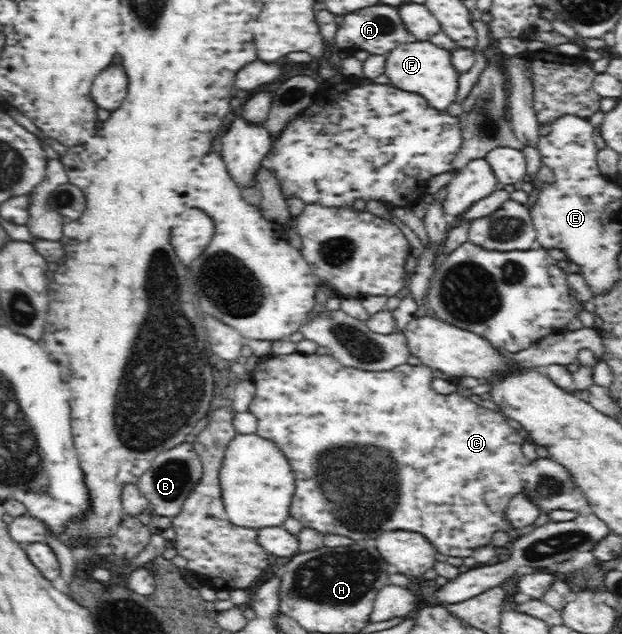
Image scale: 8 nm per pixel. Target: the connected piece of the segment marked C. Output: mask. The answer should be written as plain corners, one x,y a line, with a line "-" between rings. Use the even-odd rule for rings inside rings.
297,351
291,354
271,354
261,358
251,373
251,382
255,386
255,395
253,396
253,399
251,399
248,412
251,413
251,415
255,415
255,419
257,419
254,434
266,437
271,441
271,443
279,443
277,446
283,449
283,456
287,457
287,459
291,459
291,463
289,464
291,465
291,469
293,469
293,473
295,473
295,493
291,500
290,516
293,517
293,519
297,519
305,529
317,531
322,533
324,536
342,535
351,538
354,541
361,541
361,539
377,539
377,537
383,535
387,529
389,529
389,531
413,530
416,531
417,534
425,535
428,541
431,541
433,546
437,547
437,551
443,553
443,555
449,555
449,557
471,557
479,546
486,546
487,543
491,543
493,533
503,531
503,527
507,527
507,525
505,525
505,507
507,507
507,503
514,498
513,495
517,495
517,493
521,491
521,487
525,486
521,485
521,483
525,483
525,478
521,477
521,475
525,475
527,465
529,465
530,461
522,452
524,438
519,435
517,429
513,429
513,427
507,423
505,416
501,416
499,413
491,411
491,409
487,409
487,407
483,407
483,405
477,405
475,401
471,401
469,396
465,397
465,395
455,395
455,392
453,395
441,395
441,393
437,393
433,388
433,379
435,378
433,370
425,364
412,365
407,362
385,371
365,371
364,369
355,369
355,367
345,367
345,365
341,364
341,361
331,353
317,354
315,352
314,354
303,354
303,352
-
403,485
405,485
405,487
411,487
411,485
413,485
413,499
399,499
399,491
403,489

